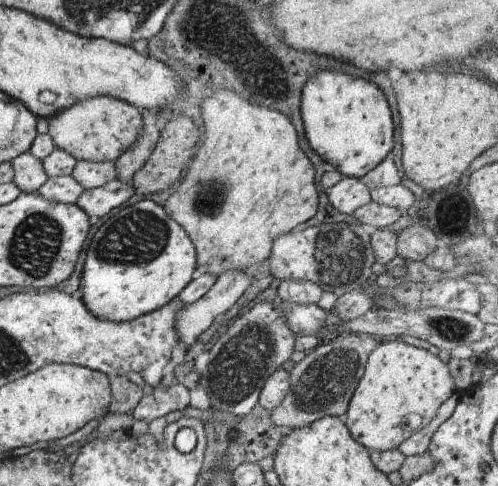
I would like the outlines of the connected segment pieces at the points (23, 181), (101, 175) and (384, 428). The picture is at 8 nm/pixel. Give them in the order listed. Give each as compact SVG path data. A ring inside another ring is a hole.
M26 151L11 160L14 169L13 182L18 185L21 192L33 193L47 180L42 161L34 158L30 151Z
M77 161L71 175L85 189L93 189L116 179L118 171L112 161Z
M385 339L369 354L364 374L352 395L343 419L352 438L369 451L397 449L401 442L430 424L438 408L456 391L448 364L444 363L438 355L398 339L392 341Z

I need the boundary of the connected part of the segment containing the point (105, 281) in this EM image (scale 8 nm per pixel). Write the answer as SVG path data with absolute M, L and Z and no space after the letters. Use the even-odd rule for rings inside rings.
M151 199L120 208L98 228L82 274L82 302L100 320L130 322L166 306L192 280L197 254L188 233Z

